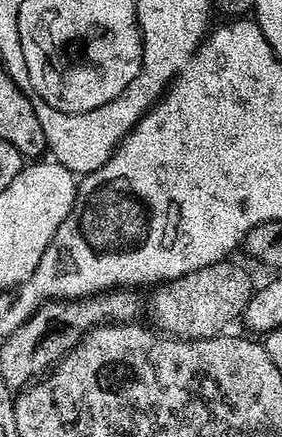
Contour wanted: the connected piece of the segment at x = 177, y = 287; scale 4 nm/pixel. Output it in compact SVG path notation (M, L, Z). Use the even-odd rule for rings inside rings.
M227 258L225 260L220 261L218 264L213 264L212 266L204 266L200 270L192 270L188 274L184 274L180 278L176 278L175 280L167 280L155 287L153 289L154 292L150 296L150 304L148 300L148 312L150 308L150 320L149 323L153 325L157 331L167 335L167 336L177 336L179 340L203 340L204 338L208 338L209 336L216 336L227 331L226 328L230 323L233 322L234 319L241 317L243 313L246 311L246 307L248 306L248 302L250 301L250 297L254 295L256 291L256 284L253 284L250 281L250 276L245 272L244 269L241 268L238 264L233 264L233 259Z

